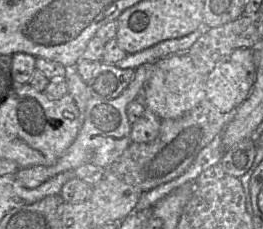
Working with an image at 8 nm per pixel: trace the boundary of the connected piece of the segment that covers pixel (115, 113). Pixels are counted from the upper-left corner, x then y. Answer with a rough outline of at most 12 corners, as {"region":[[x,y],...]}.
{"region":[[152,63],[114,99],[90,98],[73,144],[54,165],[20,168],[33,189],[84,164],[108,168],[131,143],[127,106]]}

